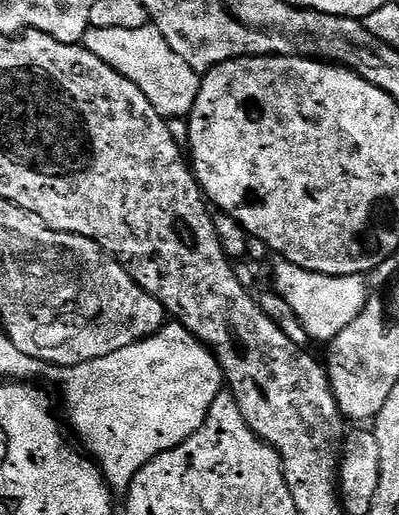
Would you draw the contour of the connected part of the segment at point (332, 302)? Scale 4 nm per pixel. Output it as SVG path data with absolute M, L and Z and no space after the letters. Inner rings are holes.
M281 261L278 264L273 271L272 286L277 294L291 305L295 317L302 323L310 340L318 339L321 345L328 344L329 340L334 339L340 331L347 329L347 325L351 325L351 321L355 321L355 317L359 317L366 303L370 302L370 288L362 276L320 275L297 267L293 263Z

